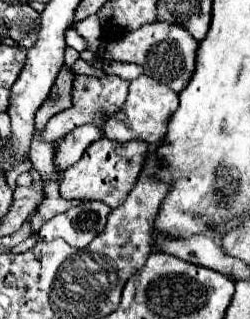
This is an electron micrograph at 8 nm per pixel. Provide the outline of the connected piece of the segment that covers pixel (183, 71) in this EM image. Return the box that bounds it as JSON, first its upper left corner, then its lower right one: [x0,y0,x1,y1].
[99,22,197,92]

